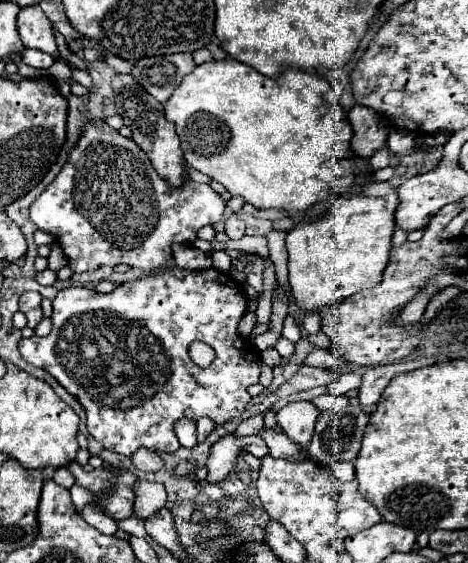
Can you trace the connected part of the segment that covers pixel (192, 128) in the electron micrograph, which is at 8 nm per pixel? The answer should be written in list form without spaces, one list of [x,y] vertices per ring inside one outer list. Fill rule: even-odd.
[[[226,58],[226,60],[212,60],[212,62],[204,62],[198,64],[184,80],[182,84],[174,90],[172,98],[164,104],[164,112],[166,112],[166,120],[176,124],[176,132],[180,136],[180,144],[184,150],[184,158],[186,164],[202,174],[208,174],[212,180],[220,182],[232,196],[242,196],[246,202],[250,202],[256,208],[278,208],[284,212],[290,212],[294,220],[298,220],[298,226],[294,230],[290,230],[290,234],[286,236],[286,248],[288,248],[288,284],[290,284],[290,294],[294,298],[294,302],[306,310],[306,312],[316,312],[320,308],[326,308],[330,304],[338,304],[344,302],[346,298],[354,296],[356,292],[374,288],[378,282],[382,282],[382,274],[384,268],[390,262],[390,250],[392,250],[392,234],[394,234],[394,212],[396,212],[396,204],[398,204],[398,194],[392,188],[390,182],[372,182],[372,174],[368,168],[368,160],[358,158],[352,154],[350,150],[350,140],[352,140],[352,126],[346,118],[346,112],[338,106],[338,104],[330,104],[326,100],[326,94],[330,90],[330,84],[324,78],[318,78],[312,72],[302,72],[302,70],[294,70],[288,68],[280,78],[268,78],[264,74],[260,74],[258,70],[254,70],[248,64],[242,64],[234,58]],[[328,198],[336,198],[334,208],[320,218],[318,222],[306,222],[304,212],[314,206],[320,200],[328,200]]]

